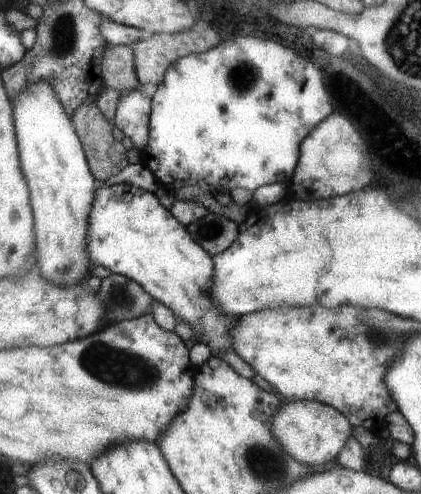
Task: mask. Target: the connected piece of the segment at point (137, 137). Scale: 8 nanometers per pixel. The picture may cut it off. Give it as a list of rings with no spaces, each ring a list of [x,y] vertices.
[[[142,90],[122,92],[114,123],[120,136],[129,137],[136,149],[144,149],[149,142],[149,120],[152,100]]]

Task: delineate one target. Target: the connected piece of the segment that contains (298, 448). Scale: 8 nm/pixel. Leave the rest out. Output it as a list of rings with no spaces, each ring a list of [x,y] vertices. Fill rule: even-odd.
[[[309,399],[288,402],[272,420],[272,434],[281,448],[285,449],[294,461],[308,468],[335,463],[353,430],[350,420],[337,409]]]

